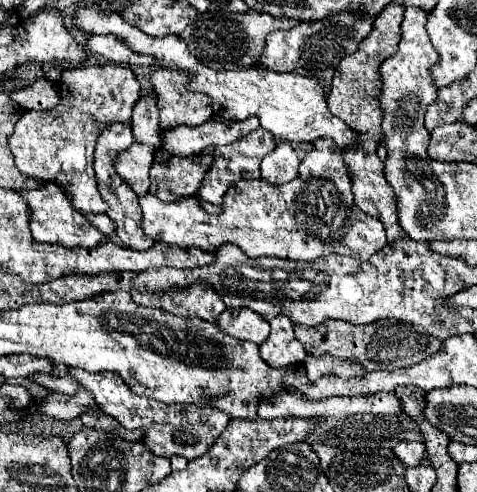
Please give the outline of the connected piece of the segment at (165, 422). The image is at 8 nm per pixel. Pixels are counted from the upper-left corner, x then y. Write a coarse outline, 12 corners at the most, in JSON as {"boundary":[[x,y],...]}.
{"boundary":[[116,373],[70,375],[98,409],[160,457],[200,457],[228,425],[220,409],[160,405]]}

